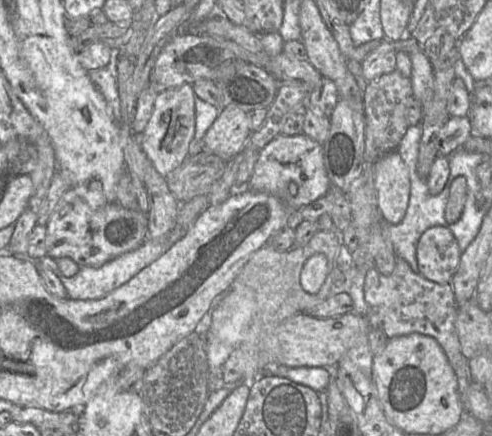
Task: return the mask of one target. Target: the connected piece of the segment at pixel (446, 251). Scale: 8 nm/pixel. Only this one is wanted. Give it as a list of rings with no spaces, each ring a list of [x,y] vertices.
[[[444,226],[428,228],[417,244],[417,272],[439,284],[451,282],[460,262],[461,249]]]

